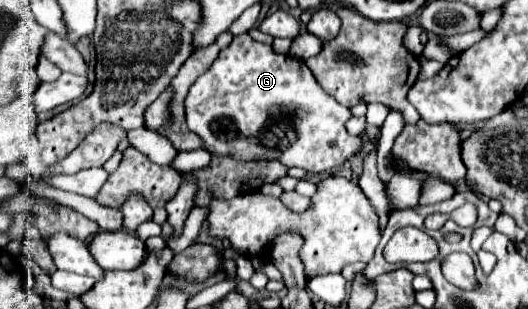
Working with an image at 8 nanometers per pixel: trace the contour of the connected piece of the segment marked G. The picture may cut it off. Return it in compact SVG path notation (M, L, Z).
M240 34L240 36L234 36L234 40L230 42L230 46L226 46L224 50L220 50L220 56L214 60L214 64L192 84L186 100L184 100L184 106L186 106L186 124L188 128L198 134L204 142L204 150L214 154L214 156L232 156L232 158L238 158L238 160L278 160L282 162L284 166L298 166L298 168L304 168L306 172L310 174L322 174L322 172L332 172L334 168L340 168L350 156L358 154L360 148L362 148L362 138L360 136L350 136L344 128L346 120L350 118L350 110L340 106L330 94L326 94L320 84L316 82L316 78L312 76L310 68L298 60L298 58L292 58L292 56L284 56L284 54L276 54L272 50L272 46L268 44L260 44L260 42L254 42L248 34Z

